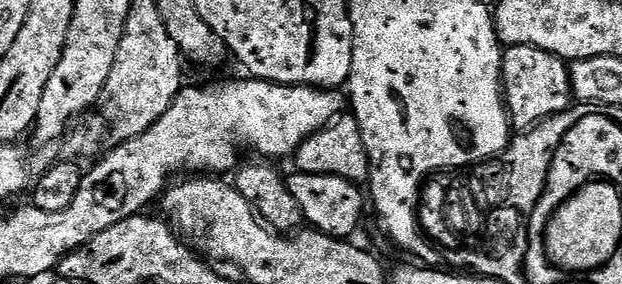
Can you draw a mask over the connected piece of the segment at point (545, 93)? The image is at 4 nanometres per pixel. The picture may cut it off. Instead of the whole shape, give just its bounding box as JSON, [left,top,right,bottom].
[502,45,572,134]

